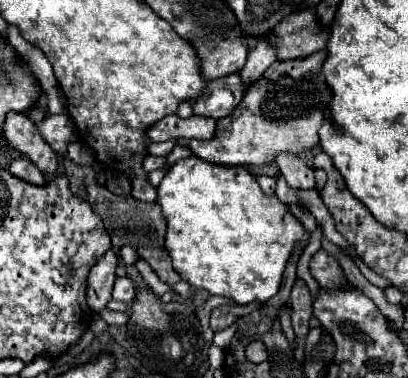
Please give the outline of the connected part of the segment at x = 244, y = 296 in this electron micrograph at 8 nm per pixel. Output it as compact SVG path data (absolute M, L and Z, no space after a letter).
M188 156L168 168L156 192L156 204L160 204L166 218L164 248L180 280L186 280L194 288L204 288L210 294L232 298L236 304L270 300L280 288L294 242L308 242L310 238L306 228L276 196L266 196L260 190L256 178L244 166L208 164L198 156Z

